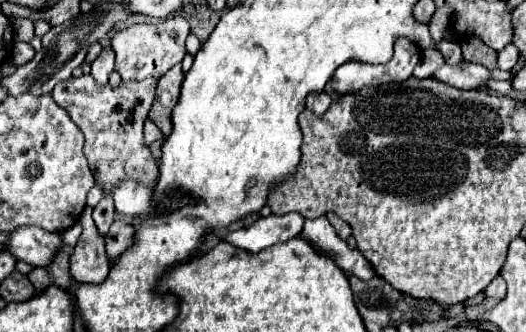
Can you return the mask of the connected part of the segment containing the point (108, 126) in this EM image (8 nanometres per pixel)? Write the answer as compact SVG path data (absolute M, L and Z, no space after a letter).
M82 75L78 79L70 77L60 81L52 91L54 101L82 129L86 137L84 153L90 169L106 189L116 185L120 179L136 179L148 185L158 177L158 161L142 141L142 127L156 97L156 85L158 79L148 77L144 81L120 81L118 87L110 87L108 83L98 85L92 75Z

